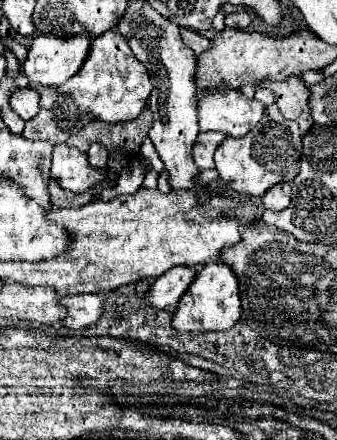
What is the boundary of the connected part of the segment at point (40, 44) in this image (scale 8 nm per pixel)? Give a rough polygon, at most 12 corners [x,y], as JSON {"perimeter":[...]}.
{"perimeter":[[38,35],[22,63],[30,83],[68,81],[90,51],[90,37]]}

